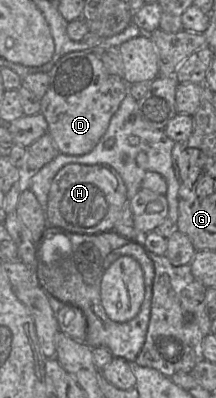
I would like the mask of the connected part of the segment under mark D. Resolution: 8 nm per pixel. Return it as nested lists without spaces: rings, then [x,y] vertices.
[[[71,52],[62,56],[48,72],[49,85],[40,99],[42,114],[48,124],[47,134],[60,153],[66,155],[84,155],[91,152],[105,134],[112,116],[128,95],[128,83],[122,77],[110,75],[103,62],[92,52]]]

